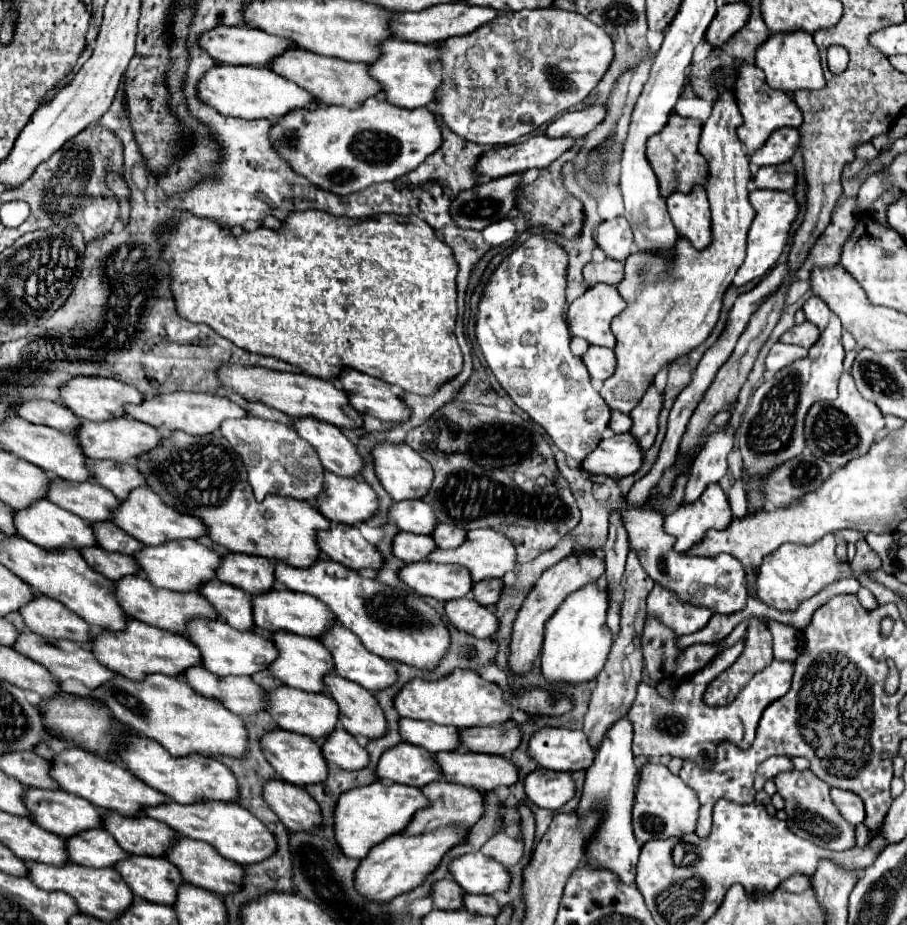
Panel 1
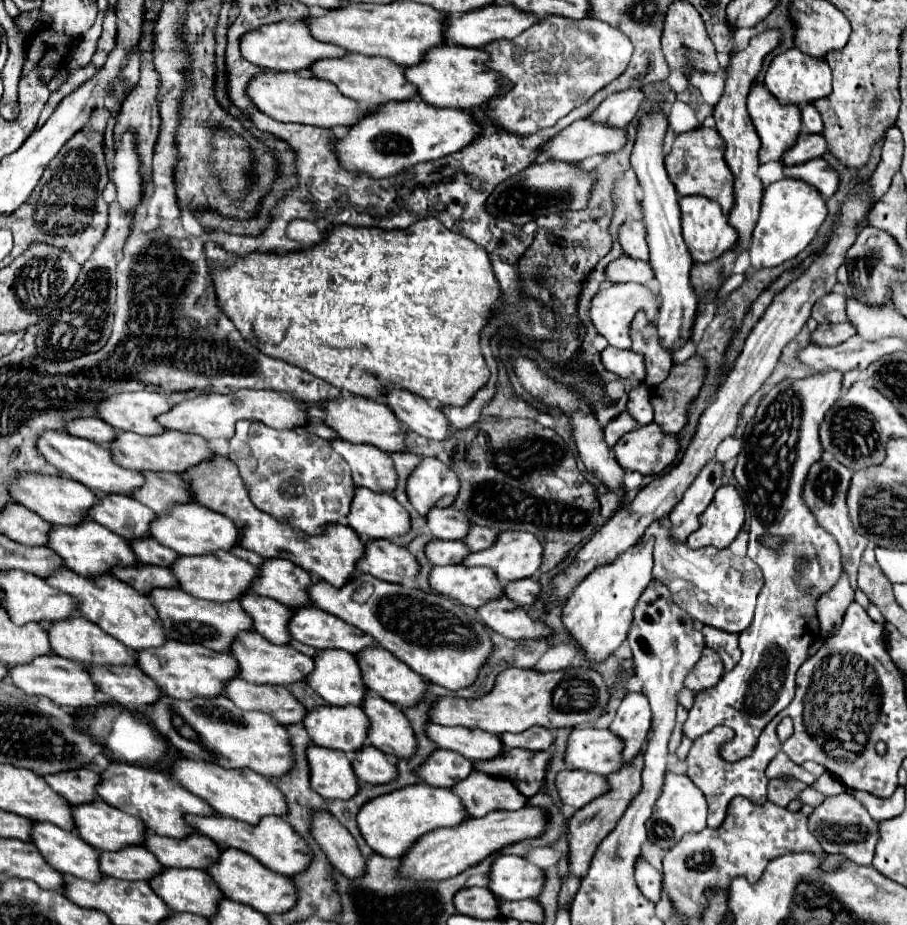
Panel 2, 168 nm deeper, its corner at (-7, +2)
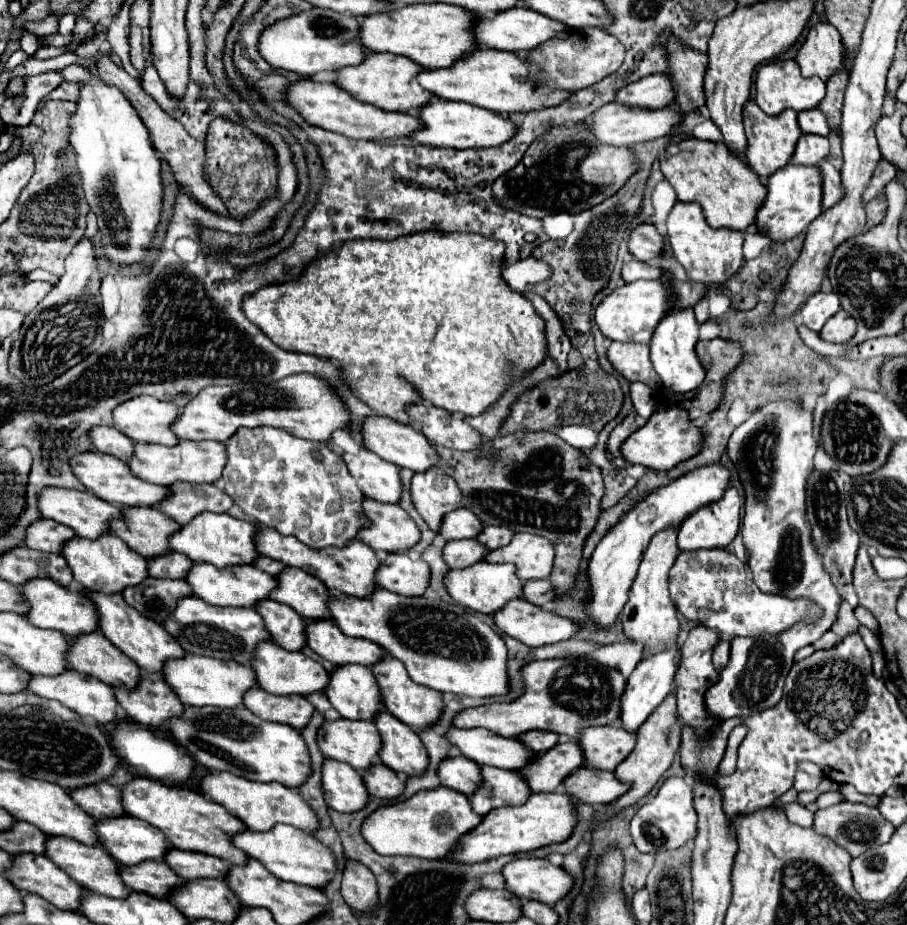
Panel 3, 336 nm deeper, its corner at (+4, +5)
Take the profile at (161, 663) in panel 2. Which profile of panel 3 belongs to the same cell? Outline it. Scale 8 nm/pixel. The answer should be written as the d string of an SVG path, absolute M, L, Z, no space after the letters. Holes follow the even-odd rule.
M188 654L186 660L174 660L174 664L166 664L164 680L176 690L176 694L186 706L196 706L196 708L202 706L238 708L242 706L244 694L256 686L256 674L252 668L236 662L222 662L194 654Z

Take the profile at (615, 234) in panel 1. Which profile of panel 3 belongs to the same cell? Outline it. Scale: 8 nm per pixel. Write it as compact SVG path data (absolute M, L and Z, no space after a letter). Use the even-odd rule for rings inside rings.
M640 224L632 234L630 234L630 254L636 260L650 262L652 258L662 256L662 250L666 248L666 238L658 234L654 224Z

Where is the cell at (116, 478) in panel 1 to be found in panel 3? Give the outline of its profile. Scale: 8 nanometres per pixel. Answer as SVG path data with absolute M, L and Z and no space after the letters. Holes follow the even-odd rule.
M174 484L172 496L158 508L184 526L202 512L228 512L232 504L232 498L212 484Z

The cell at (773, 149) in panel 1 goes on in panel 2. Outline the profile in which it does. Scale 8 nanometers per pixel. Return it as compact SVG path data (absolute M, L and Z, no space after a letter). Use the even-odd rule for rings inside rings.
M801 133L797 137L797 143L783 153L781 161L785 165L799 165L813 157L821 157L827 151L827 143L819 133Z

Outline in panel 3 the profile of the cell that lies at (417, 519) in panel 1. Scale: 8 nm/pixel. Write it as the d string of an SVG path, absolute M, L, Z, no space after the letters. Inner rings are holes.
M458 508L458 510L450 512L448 516L444 516L440 536L444 540L476 538L482 532L482 528L484 528L484 524L478 516L474 516L474 512L470 512L468 508Z

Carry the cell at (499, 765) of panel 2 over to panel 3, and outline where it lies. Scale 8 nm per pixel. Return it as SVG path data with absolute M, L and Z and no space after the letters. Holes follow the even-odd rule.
M578 740L556 744L550 752L544 752L526 766L520 774L528 780L532 792L554 792L562 782L580 766L584 766L584 754Z

